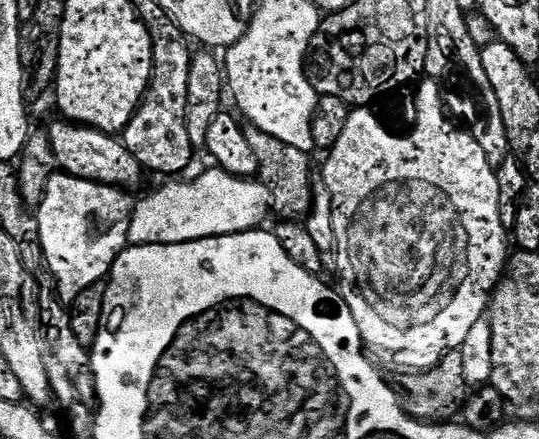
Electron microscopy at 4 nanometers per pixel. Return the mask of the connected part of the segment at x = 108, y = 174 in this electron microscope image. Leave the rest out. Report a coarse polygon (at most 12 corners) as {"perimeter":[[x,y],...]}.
{"perimeter":[[56,118],[67,176],[132,190],[146,176],[123,139]]}

